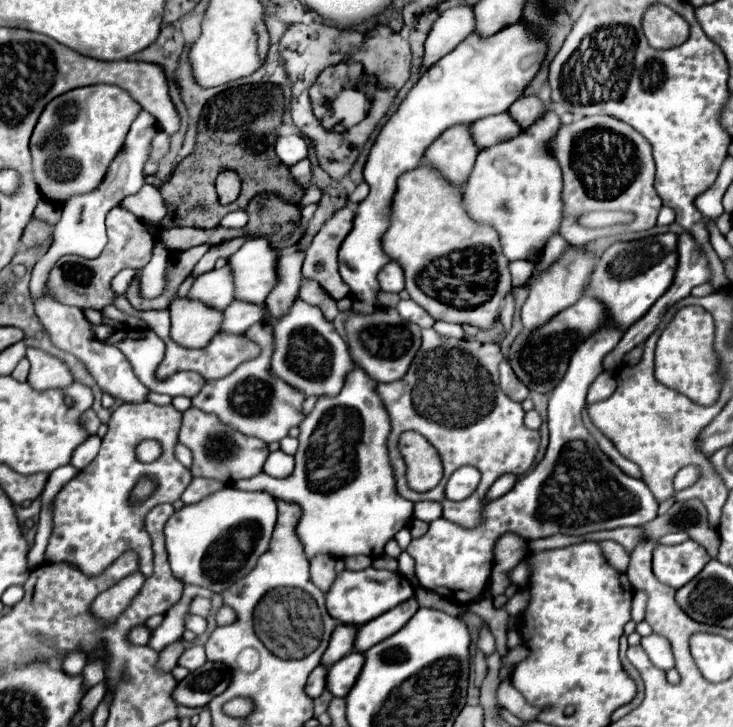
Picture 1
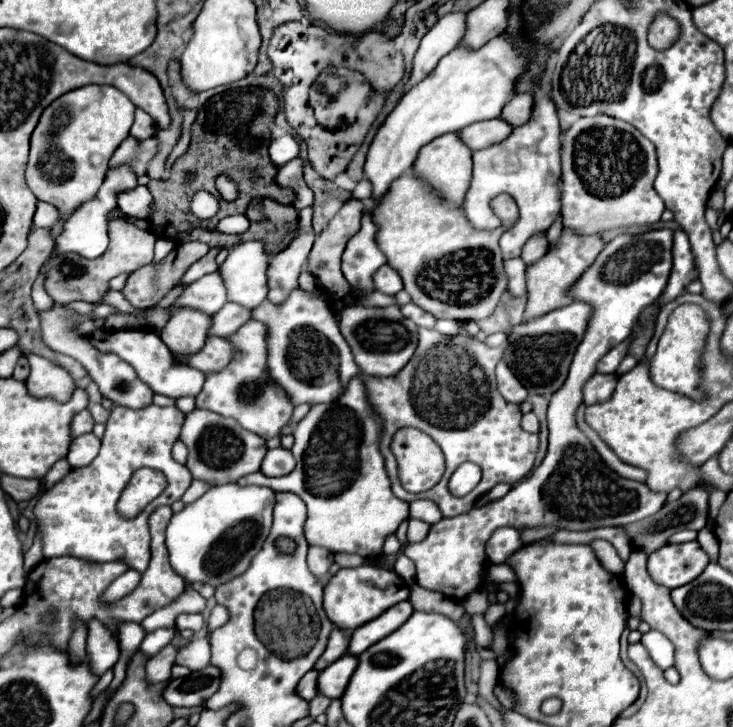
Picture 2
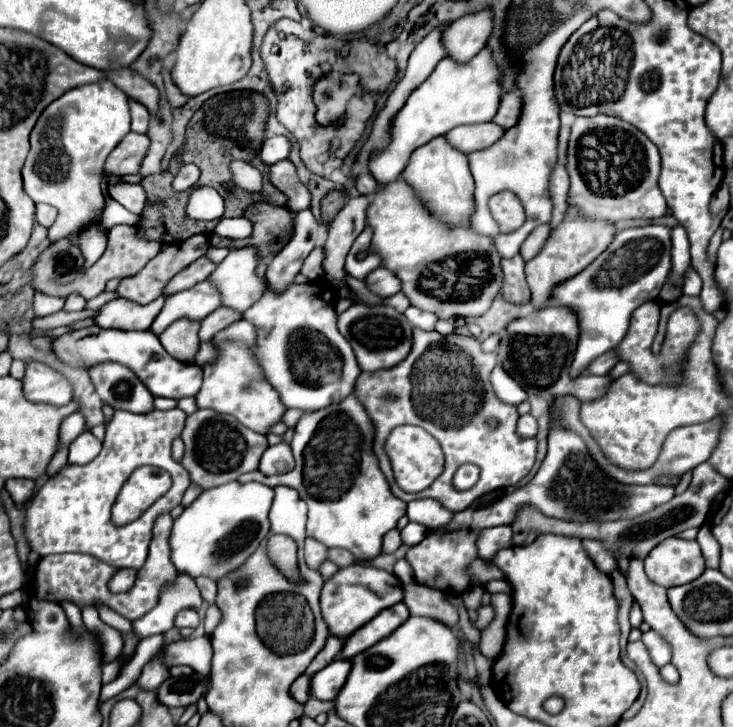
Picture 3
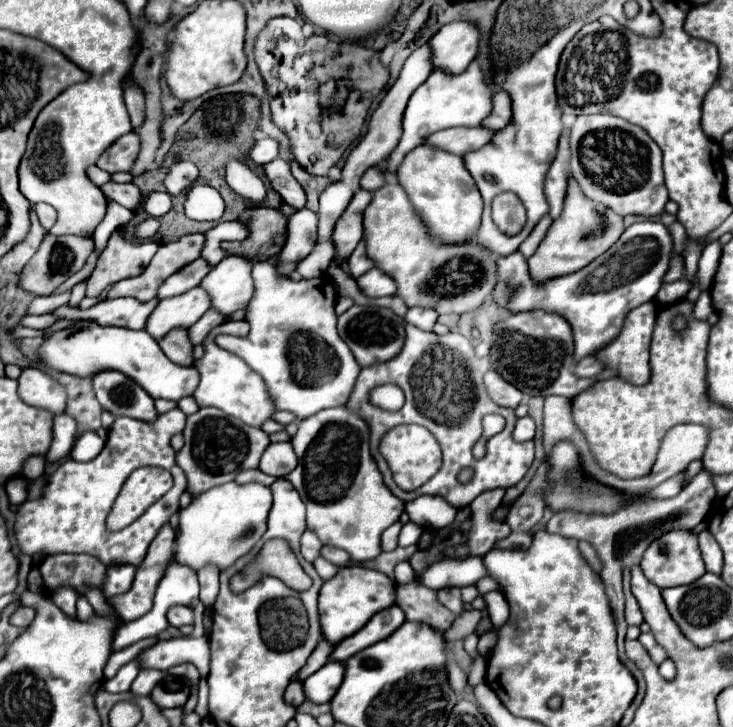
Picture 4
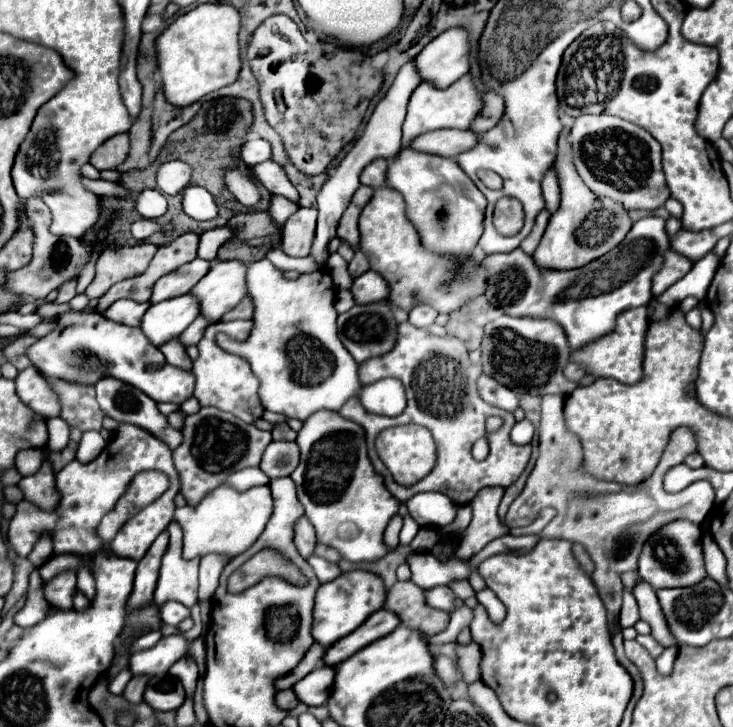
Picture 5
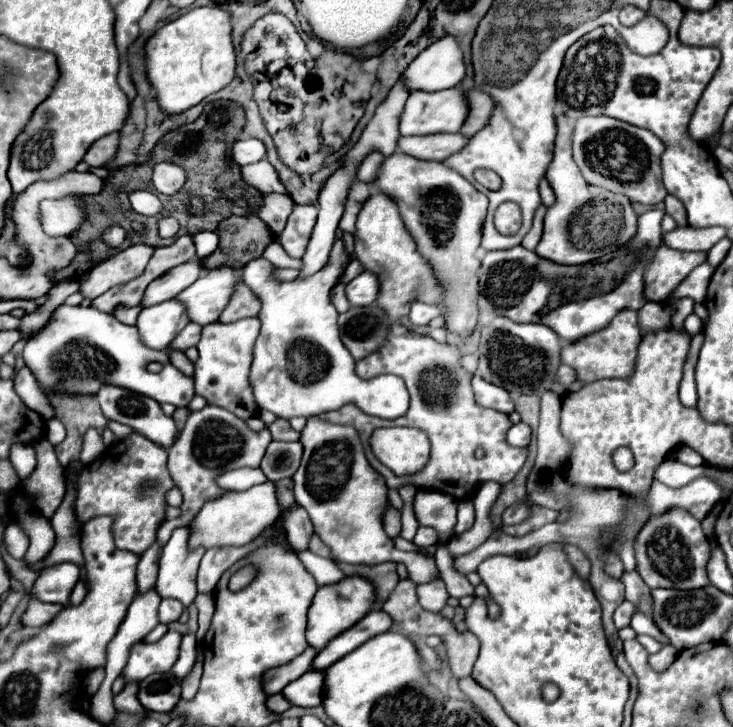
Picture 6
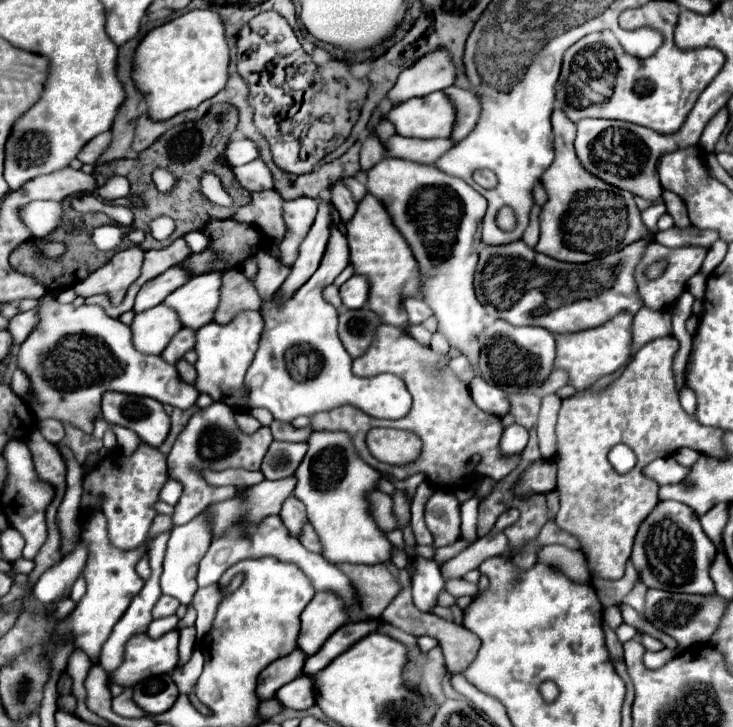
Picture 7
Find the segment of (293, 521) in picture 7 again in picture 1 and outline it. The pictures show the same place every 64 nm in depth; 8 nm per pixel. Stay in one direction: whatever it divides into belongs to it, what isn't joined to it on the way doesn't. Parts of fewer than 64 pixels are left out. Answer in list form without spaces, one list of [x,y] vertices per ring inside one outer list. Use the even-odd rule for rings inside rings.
[[[318,556],[310,562],[310,578],[312,582],[326,594],[332,586],[332,582],[336,580],[336,572],[334,572],[334,558],[330,556]]]

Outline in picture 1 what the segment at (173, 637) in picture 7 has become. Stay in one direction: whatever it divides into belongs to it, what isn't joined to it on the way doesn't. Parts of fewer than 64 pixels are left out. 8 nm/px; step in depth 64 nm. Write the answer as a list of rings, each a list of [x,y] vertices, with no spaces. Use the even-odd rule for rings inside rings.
[[[192,646],[192,648],[188,648],[188,650],[180,656],[178,666],[184,666],[184,668],[188,668],[188,670],[192,672],[192,670],[198,670],[204,662],[206,662],[204,648],[202,648],[202,646]]]

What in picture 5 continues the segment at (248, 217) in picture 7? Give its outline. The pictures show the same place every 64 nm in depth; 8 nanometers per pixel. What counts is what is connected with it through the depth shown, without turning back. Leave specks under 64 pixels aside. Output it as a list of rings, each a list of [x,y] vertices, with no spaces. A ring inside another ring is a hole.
[[[274,196],[268,212],[270,212],[270,216],[282,226],[282,224],[288,220],[288,216],[292,216],[296,210],[298,210],[298,206],[296,206],[294,202],[286,200],[284,196]]]

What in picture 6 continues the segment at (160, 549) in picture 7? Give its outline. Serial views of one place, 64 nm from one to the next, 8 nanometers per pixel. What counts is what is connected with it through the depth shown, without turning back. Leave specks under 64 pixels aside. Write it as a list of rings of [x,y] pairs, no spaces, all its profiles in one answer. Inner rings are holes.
[[[204,406],[198,412],[192,412],[186,420],[186,426],[182,428],[176,444],[168,450],[170,452],[170,460],[168,460],[168,468],[170,474],[174,478],[174,484],[180,488],[184,502],[180,506],[182,516],[176,520],[166,520],[160,530],[158,530],[158,542],[166,544],[172,530],[178,526],[186,526],[192,516],[196,516],[196,512],[200,510],[200,504],[218,498],[218,484],[216,484],[216,476],[224,474],[226,470],[234,470],[234,468],[258,468],[264,452],[268,448],[268,444],[272,442],[270,430],[262,430],[262,432],[254,432],[248,428],[248,424],[240,418],[236,418],[232,412],[220,408],[220,406]]]

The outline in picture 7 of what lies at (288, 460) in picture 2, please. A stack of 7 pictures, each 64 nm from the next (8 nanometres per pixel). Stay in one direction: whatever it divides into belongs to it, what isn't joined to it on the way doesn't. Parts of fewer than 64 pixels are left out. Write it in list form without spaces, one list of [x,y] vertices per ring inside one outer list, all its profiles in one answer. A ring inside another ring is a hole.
[[[274,440],[262,460],[262,474],[270,480],[288,478],[296,472],[306,454],[306,442],[283,442]]]

